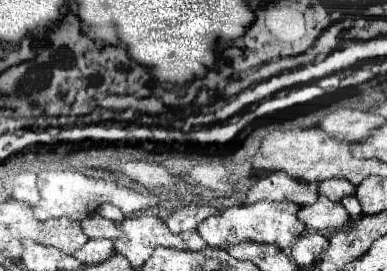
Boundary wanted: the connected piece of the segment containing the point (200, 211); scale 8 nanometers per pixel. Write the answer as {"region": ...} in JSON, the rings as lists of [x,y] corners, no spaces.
{"region":[[[189,205],[189,207],[182,207],[173,212],[167,217],[165,223],[173,233],[180,234],[183,231],[195,229],[203,219],[207,219],[211,215],[219,215],[219,211],[213,207]]]}

